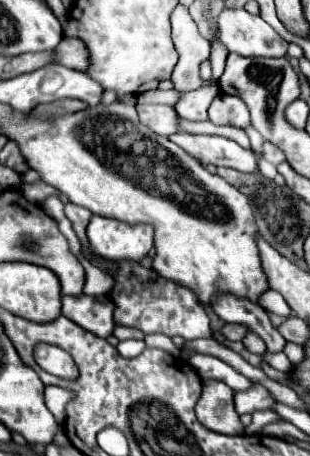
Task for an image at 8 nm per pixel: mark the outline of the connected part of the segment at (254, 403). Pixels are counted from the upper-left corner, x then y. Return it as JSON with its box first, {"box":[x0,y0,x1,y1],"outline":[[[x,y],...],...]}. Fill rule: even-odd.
{"box":[235,383,273,415],"outline":[[[255,383],[253,389],[249,389],[245,393],[235,393],[235,411],[239,415],[253,413],[259,409],[271,409],[271,405],[273,405],[273,397],[259,383]]]}

